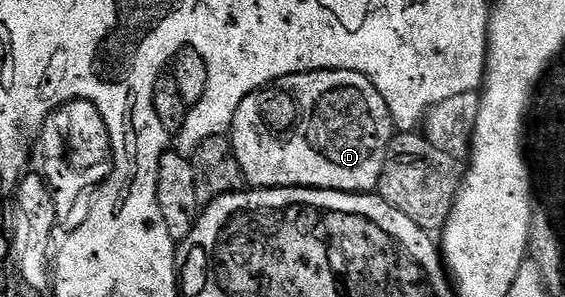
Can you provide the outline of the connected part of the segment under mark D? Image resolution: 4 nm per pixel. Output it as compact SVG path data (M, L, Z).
M313 70L307 74L293 74L284 76L263 86L261 90L255 90L240 104L240 108L232 111L228 137L236 160L242 169L242 177L251 187L269 188L272 186L308 186L315 190L349 190L351 192L370 192L374 185L384 178L386 159L390 149L390 142L396 137L396 127L392 116L388 112L388 104L380 92L376 92L374 85L360 72L348 72L347 70Z

